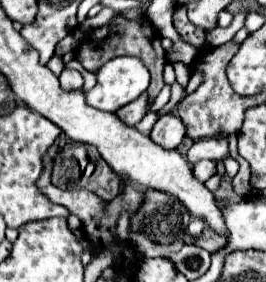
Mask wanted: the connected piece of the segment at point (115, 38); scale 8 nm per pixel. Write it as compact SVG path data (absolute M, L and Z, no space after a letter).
M116 16L108 26L90 32L76 52L76 58L82 62L82 66L88 68L88 70L94 70L94 72L102 64L106 64L110 58L116 58L116 56L136 56L144 62L144 66L150 70L150 76L152 76L152 82L150 82L150 88L148 88L150 102L152 102L164 86L162 70L164 70L164 64L166 64L166 52L160 46L160 34L156 32L156 28L150 22L146 22L146 18L126 20L122 16Z

